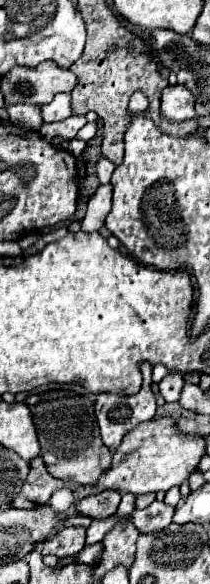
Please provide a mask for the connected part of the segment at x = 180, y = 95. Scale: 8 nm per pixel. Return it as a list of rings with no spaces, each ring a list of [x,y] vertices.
[[[180,83],[170,85],[162,91],[162,115],[170,121],[186,121],[194,119],[194,97],[188,91],[188,87],[182,87]]]

